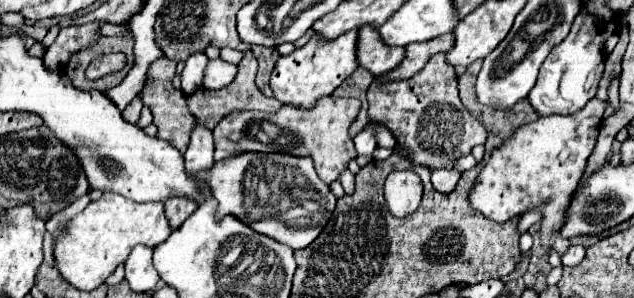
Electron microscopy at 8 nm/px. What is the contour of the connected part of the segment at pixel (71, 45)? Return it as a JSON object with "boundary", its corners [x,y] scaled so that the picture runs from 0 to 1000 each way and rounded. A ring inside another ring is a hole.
{"boundary":[[[155,74],[132,81],[132,87],[104,87],[95,101],[85,148],[69,181],[69,215],[82,235],[95,235],[95,215],[101,221],[114,181],[132,168],[136,154],[148,148],[155,121]]]}

